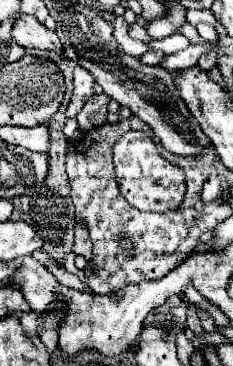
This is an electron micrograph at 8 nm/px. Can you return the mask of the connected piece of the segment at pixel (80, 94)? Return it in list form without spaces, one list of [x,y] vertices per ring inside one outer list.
[[[78,66],[74,70],[74,94],[72,94],[72,100],[66,110],[68,118],[74,118],[82,110],[86,98],[90,98],[90,94],[94,94],[94,84],[96,84],[96,78],[90,72],[86,72],[82,66]]]

